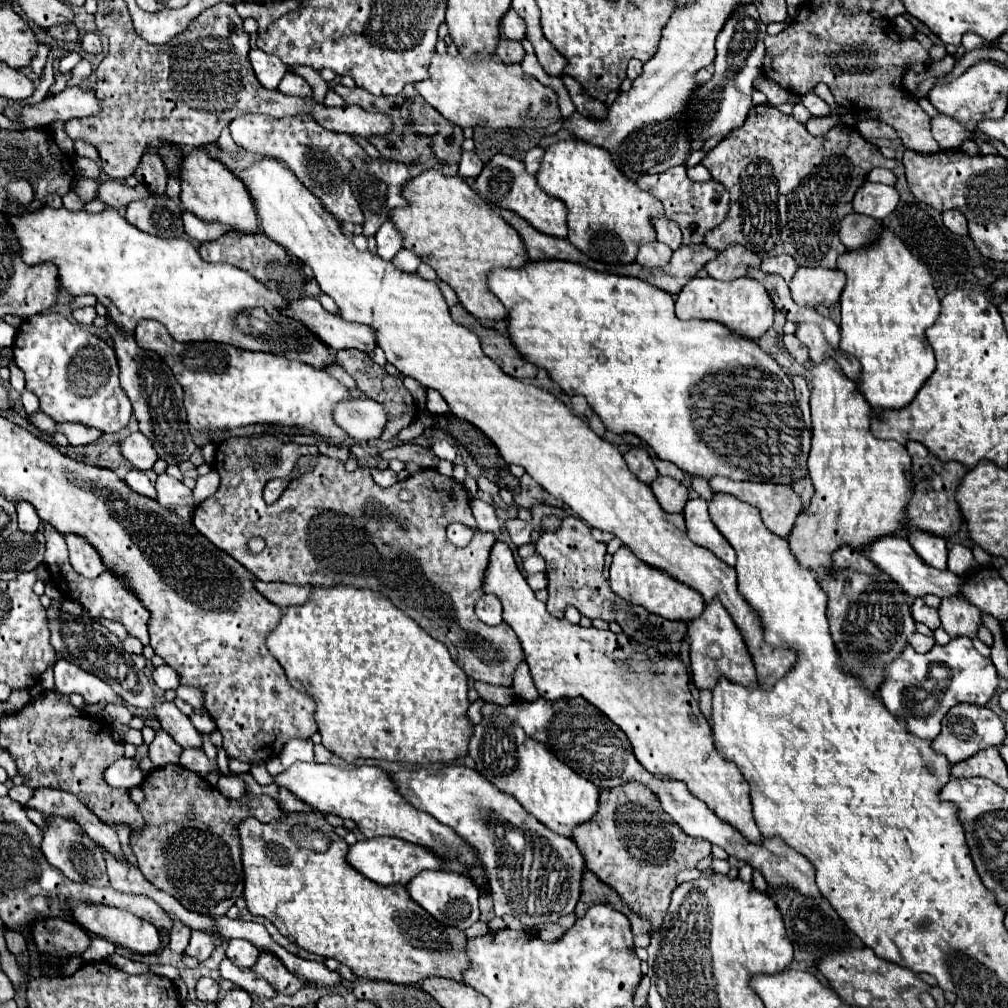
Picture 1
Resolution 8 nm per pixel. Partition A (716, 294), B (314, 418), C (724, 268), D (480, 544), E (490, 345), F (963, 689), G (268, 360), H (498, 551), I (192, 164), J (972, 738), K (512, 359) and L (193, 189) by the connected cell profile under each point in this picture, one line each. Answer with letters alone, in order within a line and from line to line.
A
B G
C
D
E K
F
H
I L
J

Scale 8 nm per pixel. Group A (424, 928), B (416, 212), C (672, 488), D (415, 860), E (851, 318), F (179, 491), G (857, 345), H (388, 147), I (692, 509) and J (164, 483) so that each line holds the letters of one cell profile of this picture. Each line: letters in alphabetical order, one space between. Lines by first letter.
A
B
C
D
E G
F J
H
I

